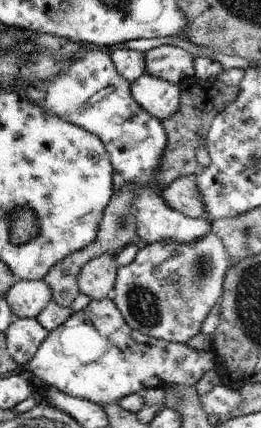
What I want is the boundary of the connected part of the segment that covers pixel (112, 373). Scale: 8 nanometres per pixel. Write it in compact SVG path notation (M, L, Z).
M110 296L92 299L87 307L74 312L64 325L51 330L36 357L27 362L25 368L47 386L104 406L141 394L148 388L166 389L173 384L193 386L206 372L218 370L217 354L213 349L199 351L187 346L149 338L133 330Z

